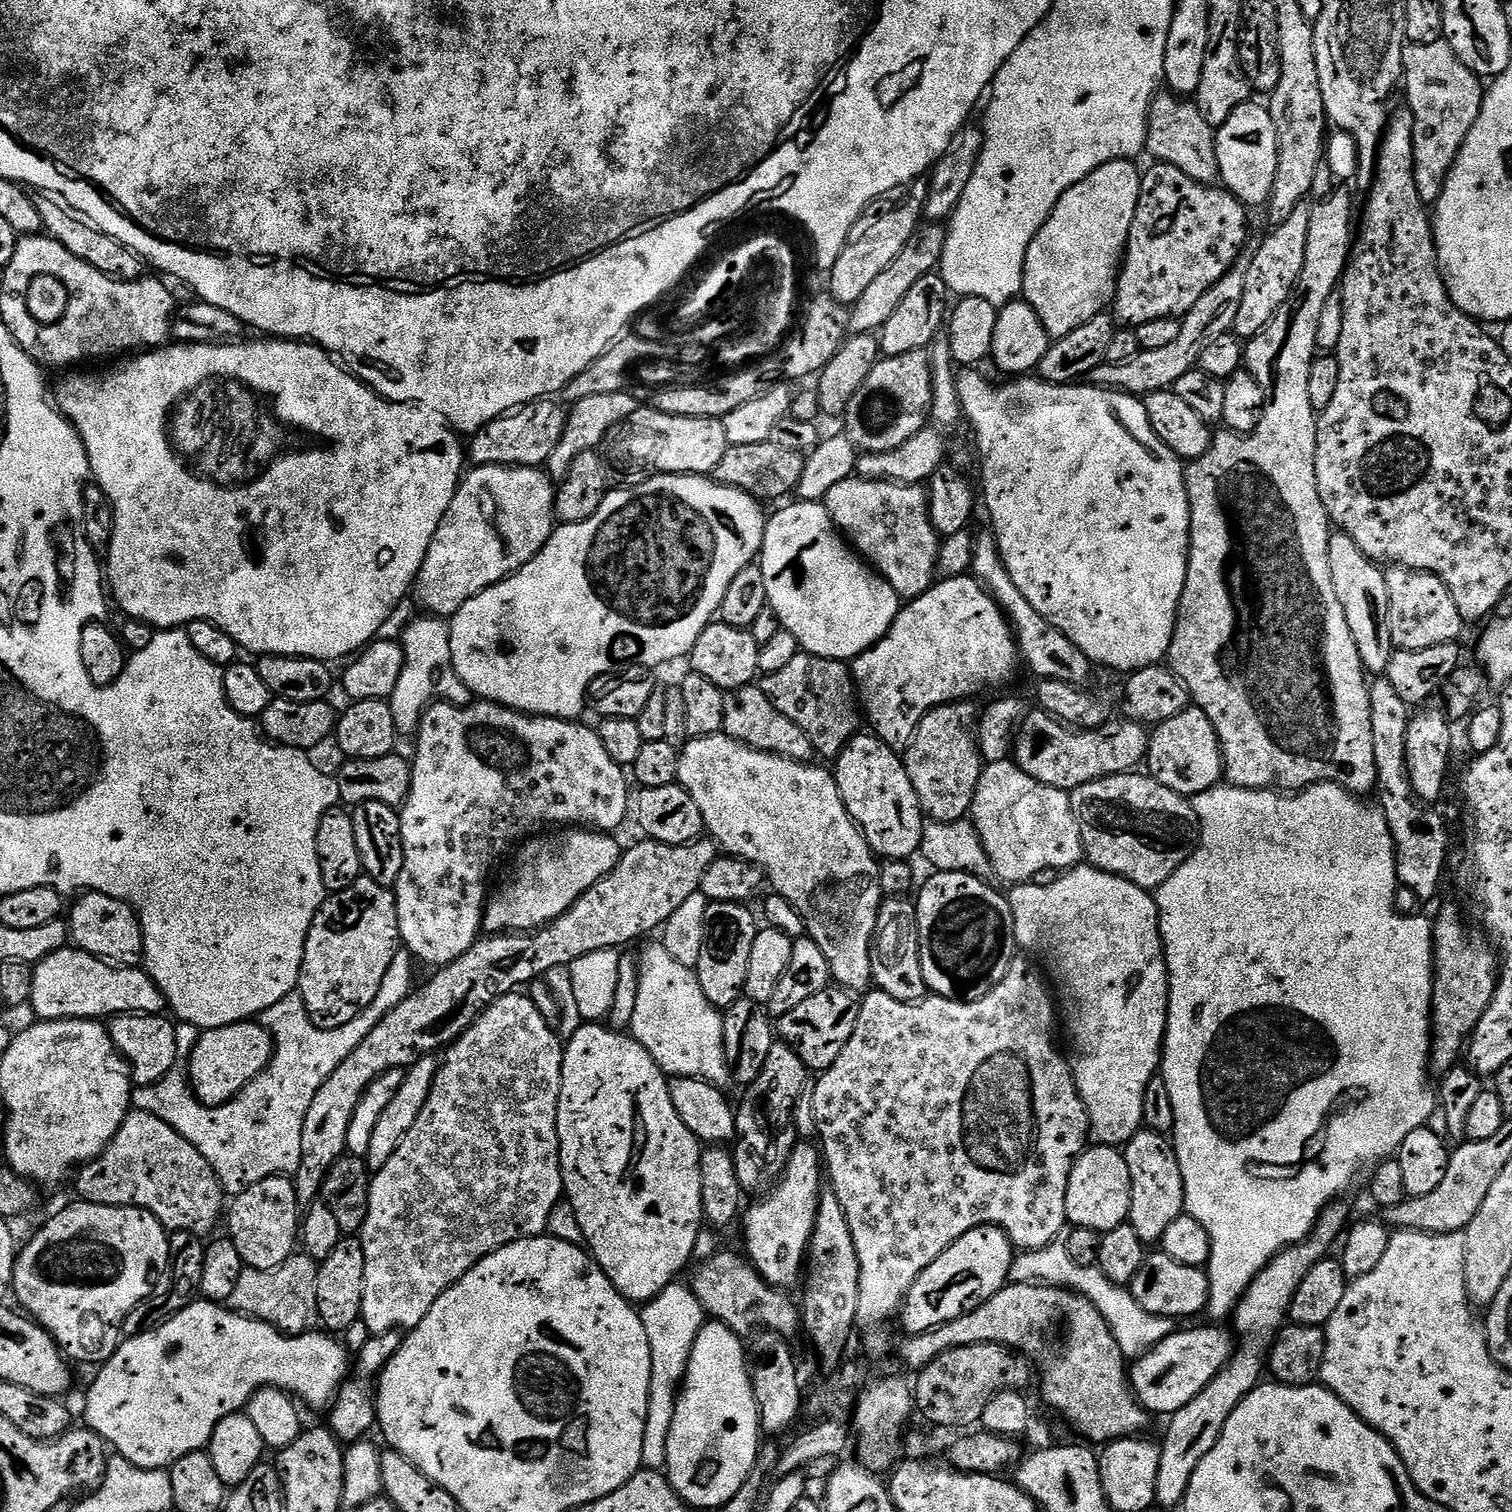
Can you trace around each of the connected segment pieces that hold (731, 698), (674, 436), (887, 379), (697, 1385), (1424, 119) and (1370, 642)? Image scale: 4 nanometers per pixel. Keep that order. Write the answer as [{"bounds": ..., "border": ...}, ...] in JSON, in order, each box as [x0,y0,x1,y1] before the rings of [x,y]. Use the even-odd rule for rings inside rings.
[{"bounds":[724,686,814,762],"border":[[[758,686],[736,688],[726,695],[726,718],[724,719],[725,736],[742,742],[747,748],[757,748],[760,752],[774,752],[777,756],[786,756],[790,760],[808,762],[813,759],[814,749],[810,738],[799,726],[794,726],[786,714],[778,714]]]},{"bounds":[598,406,728,476],"border":[[[649,406],[637,407],[630,418],[623,420],[618,426],[606,434],[604,443],[598,451],[605,464],[613,473],[644,472],[640,474],[659,474],[662,476],[708,476],[715,473],[718,462],[722,462],[722,454],[728,449],[726,426],[723,419],[714,417],[676,417],[674,414],[660,413]]]},{"bounds":[842,350,932,453],"border":[[[910,350],[910,354],[884,356],[870,370],[866,382],[862,382],[858,394],[850,398],[850,406],[845,410],[842,423],[848,440],[856,447],[857,453],[889,452],[898,450],[904,442],[910,442],[929,423],[932,410],[932,357],[925,350]]]},{"bounds":[666,1323,762,1509],"border":[[[705,1323],[694,1342],[688,1373],[684,1376],[680,1400],[676,1404],[674,1426],[670,1426],[670,1438],[666,1442],[666,1475],[672,1489],[693,1509],[723,1509],[724,1504],[730,1502],[730,1498],[734,1498],[738,1490],[742,1490],[748,1475],[756,1469],[756,1459],[762,1443],[760,1411],[754,1398],[750,1357],[745,1341],[740,1340],[743,1339],[738,1333],[733,1328],[727,1328],[725,1324]]]},{"bounds":[1402,38,1486,206],"border":[[[1443,38],[1429,44],[1405,43],[1402,66],[1404,67],[1402,88],[1403,91],[1408,91],[1406,106],[1414,114],[1414,182],[1418,182],[1418,194],[1422,194],[1422,202],[1432,206],[1442,194],[1446,178],[1458,158],[1458,150],[1462,150],[1462,142],[1466,142],[1466,134],[1470,134],[1482,110],[1486,88],[1481,77],[1471,72],[1460,61],[1458,54],[1454,54],[1454,50]]]},{"bounds":[1328,534,1394,673],"border":[[[1343,534],[1329,535],[1328,557],[1330,578],[1334,578],[1334,594],[1338,594],[1342,610],[1346,610],[1346,623],[1350,626],[1350,634],[1354,634],[1354,646],[1358,646],[1358,654],[1364,664],[1365,673],[1387,673],[1394,649],[1388,625],[1385,569],[1366,554],[1362,554],[1354,538]]]}]

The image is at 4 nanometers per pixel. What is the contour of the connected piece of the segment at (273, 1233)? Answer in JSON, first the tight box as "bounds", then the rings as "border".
{"bounds":[226,1176,302,1270],"border":[[[271,1176],[262,1178],[262,1182],[254,1182],[250,1190],[242,1190],[242,1194],[231,1201],[226,1224],[227,1220],[227,1239],[232,1240],[238,1254],[242,1254],[245,1268],[274,1270],[282,1266],[297,1251],[302,1223],[295,1183],[287,1176]]]}

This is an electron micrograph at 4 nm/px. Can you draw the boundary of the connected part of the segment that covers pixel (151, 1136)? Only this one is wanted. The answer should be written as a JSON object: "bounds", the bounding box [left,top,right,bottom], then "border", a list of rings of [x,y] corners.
{"bounds":[75,1111,226,1238],"border":[[[131,1111],[127,1118],[122,1122],[116,1137],[108,1143],[108,1149],[96,1160],[83,1165],[75,1173],[76,1192],[81,1201],[85,1204],[105,1204],[106,1206],[118,1206],[119,1208],[141,1208],[154,1218],[169,1233],[189,1232],[201,1238],[208,1238],[213,1235],[212,1231],[216,1228],[216,1223],[221,1223],[222,1217],[226,1212],[226,1193],[220,1180],[214,1174],[210,1162],[178,1134],[162,1118],[154,1118],[154,1114],[145,1112]]]}

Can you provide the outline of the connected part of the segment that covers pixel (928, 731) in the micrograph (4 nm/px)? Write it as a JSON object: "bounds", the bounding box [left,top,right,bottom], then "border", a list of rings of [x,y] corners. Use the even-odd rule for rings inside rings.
{"bounds":[903,702,982,824],"border":[[[972,702],[940,704],[924,713],[916,736],[903,753],[904,769],[918,794],[920,809],[929,821],[952,824],[971,813],[978,778],[982,771],[980,746],[976,742],[978,708]]]}

